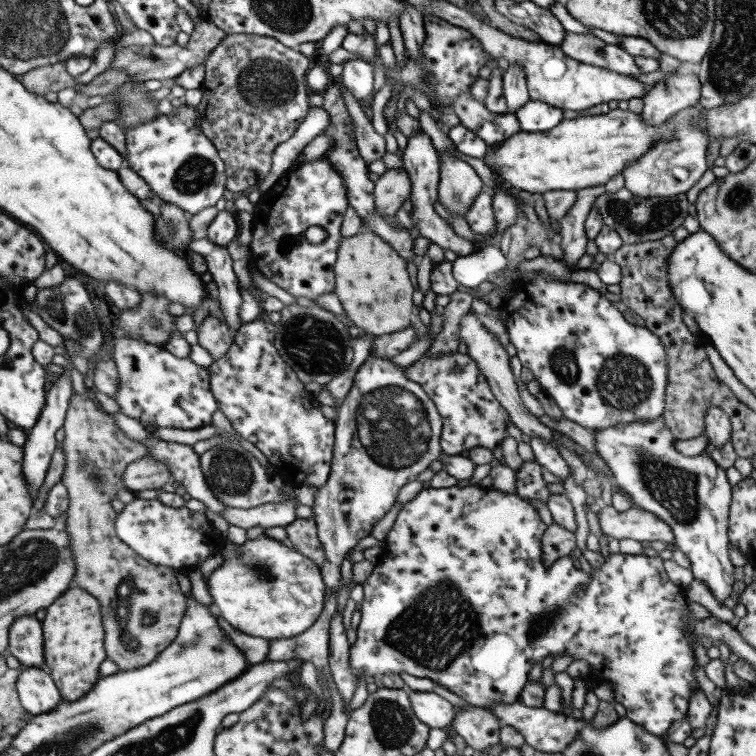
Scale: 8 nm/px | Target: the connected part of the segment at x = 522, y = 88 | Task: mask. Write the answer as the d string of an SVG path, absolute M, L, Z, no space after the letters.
M521 62L509 64L506 73L503 74L502 92L506 99L507 112L515 113L516 109L529 101L526 71L524 71Z

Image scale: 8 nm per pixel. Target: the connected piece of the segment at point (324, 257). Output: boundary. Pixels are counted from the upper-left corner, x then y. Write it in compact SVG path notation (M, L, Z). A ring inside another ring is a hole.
M326 155L318 160L310 160L302 166L290 167L285 171L260 200L253 210L252 241L249 244L252 252L252 262L256 268L268 279L292 294L294 298L309 298L316 300L322 294L334 292L335 286L335 262L337 261L338 247L342 240L340 233L348 204L346 197L346 185L342 175ZM309 226L320 226L327 231L328 237L320 244L313 244L306 238L306 230Z

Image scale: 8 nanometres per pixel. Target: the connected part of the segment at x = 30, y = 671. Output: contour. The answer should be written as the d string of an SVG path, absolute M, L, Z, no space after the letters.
M25 667L15 687L22 706L31 716L46 714L63 701L49 672L40 668Z

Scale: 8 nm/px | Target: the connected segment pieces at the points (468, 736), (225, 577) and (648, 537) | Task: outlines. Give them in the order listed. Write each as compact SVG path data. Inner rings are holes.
M454 706L456 716L451 729L460 734L475 752L486 752L500 742L502 724L484 707Z
M268 535L246 539L239 549L228 539L225 543L223 548L219 548L223 563L210 574L206 588L212 596L212 606L228 624L248 636L260 636L272 641L302 634L318 620L324 608L326 586L320 568L310 557Z
M603 506L597 514L600 528L609 538L632 538L638 542L674 542L672 528L659 517L633 506L625 512L618 513L614 506Z

